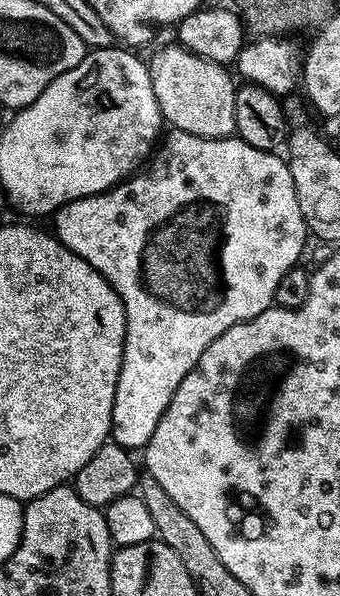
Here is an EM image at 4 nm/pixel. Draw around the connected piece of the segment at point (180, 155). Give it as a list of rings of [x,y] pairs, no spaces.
[[[173,129],[170,134],[172,135],[168,139],[165,137],[159,143],[154,157],[147,163],[143,172],[133,174],[131,178],[124,179],[108,190],[68,202],[65,206],[60,207],[54,215],[54,221],[56,221],[54,237],[67,250],[82,256],[82,260],[86,260],[95,270],[99,271],[116,289],[124,304],[126,340],[124,341],[122,368],[114,392],[110,438],[116,445],[123,446],[129,452],[136,452],[147,446],[150,436],[154,436],[154,428],[158,428],[158,420],[162,420],[170,400],[174,400],[174,392],[178,392],[178,384],[182,384],[184,377],[196,367],[202,352],[206,352],[206,348],[211,342],[218,336],[222,336],[222,332],[226,332],[234,324],[250,320],[273,305],[272,297],[274,288],[278,288],[278,280],[282,280],[282,276],[286,276],[286,272],[299,263],[296,261],[299,260],[300,253],[304,250],[304,241],[309,241],[310,238],[308,225],[304,222],[302,208],[298,204],[294,176],[290,176],[287,161],[283,157],[280,159],[279,153],[254,148],[243,142],[238,136],[200,138],[198,135],[178,129]]]

